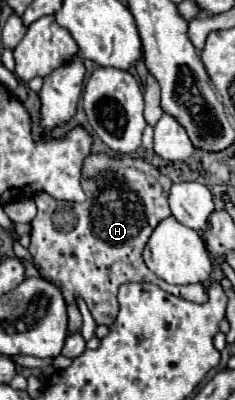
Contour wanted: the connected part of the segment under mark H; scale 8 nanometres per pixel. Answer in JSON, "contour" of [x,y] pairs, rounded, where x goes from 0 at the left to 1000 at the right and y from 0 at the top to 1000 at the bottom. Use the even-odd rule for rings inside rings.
{"contour":[[[391,385],[357,405],[349,450],[366,470],[357,510],[247,505],[204,485],[153,485],[145,495],[162,535],[136,550],[136,605],[119,625],[170,685],[255,720],[281,760],[323,760],[349,745],[400,800],[451,815],[477,815],[494,800],[494,735],[536,705],[647,705],[740,740],[868,760],[885,740],[860,710],[809,710],[809,735],[791,715],[715,715],[604,650],[604,625],[655,565],[689,545],[732,540],[715,475],[681,455],[723,445],[604,395]]]}

